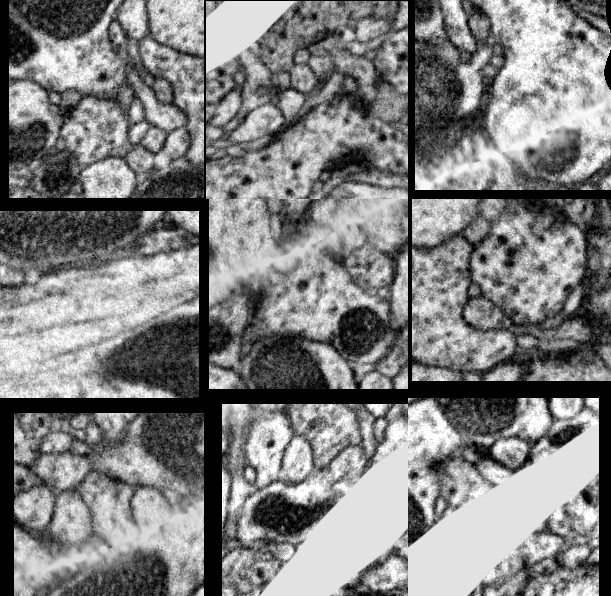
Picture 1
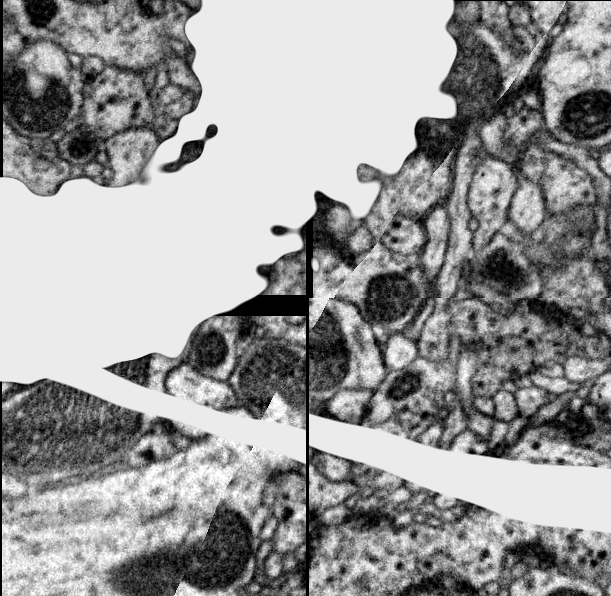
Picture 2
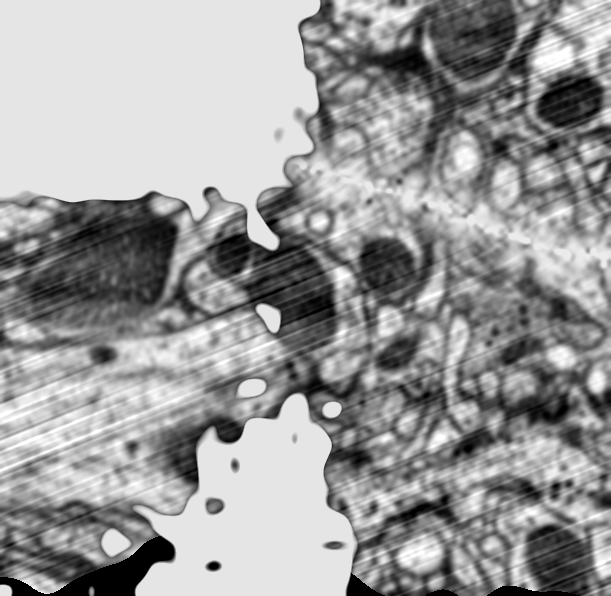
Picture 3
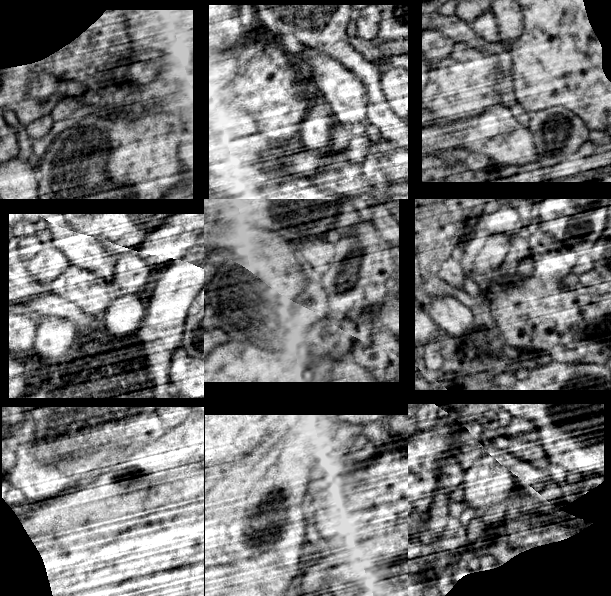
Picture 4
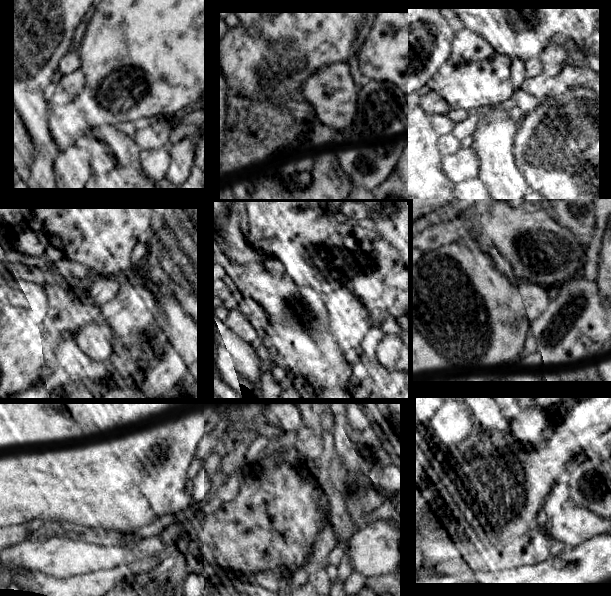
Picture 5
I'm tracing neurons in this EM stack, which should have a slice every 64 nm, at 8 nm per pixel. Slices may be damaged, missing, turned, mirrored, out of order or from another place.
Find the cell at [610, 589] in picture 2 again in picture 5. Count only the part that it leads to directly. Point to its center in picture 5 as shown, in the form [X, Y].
[349, 318]

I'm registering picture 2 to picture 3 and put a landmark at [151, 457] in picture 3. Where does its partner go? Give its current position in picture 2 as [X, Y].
[138, 595]

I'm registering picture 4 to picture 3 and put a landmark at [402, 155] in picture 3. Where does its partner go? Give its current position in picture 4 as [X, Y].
[293, 117]

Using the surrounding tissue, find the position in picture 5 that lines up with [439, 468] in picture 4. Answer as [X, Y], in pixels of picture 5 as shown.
[331, 519]

